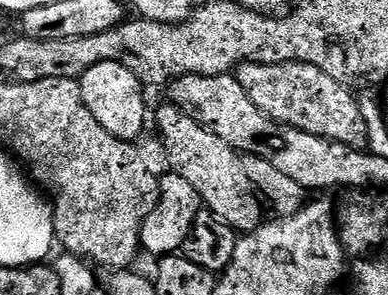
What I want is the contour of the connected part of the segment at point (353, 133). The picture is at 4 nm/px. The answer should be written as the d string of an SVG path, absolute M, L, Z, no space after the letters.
M249 63L240 65L237 76L249 99L279 124L291 125L309 135L321 136L339 144L362 146L367 125L363 122L363 109L354 92L337 83L325 71L309 63Z

